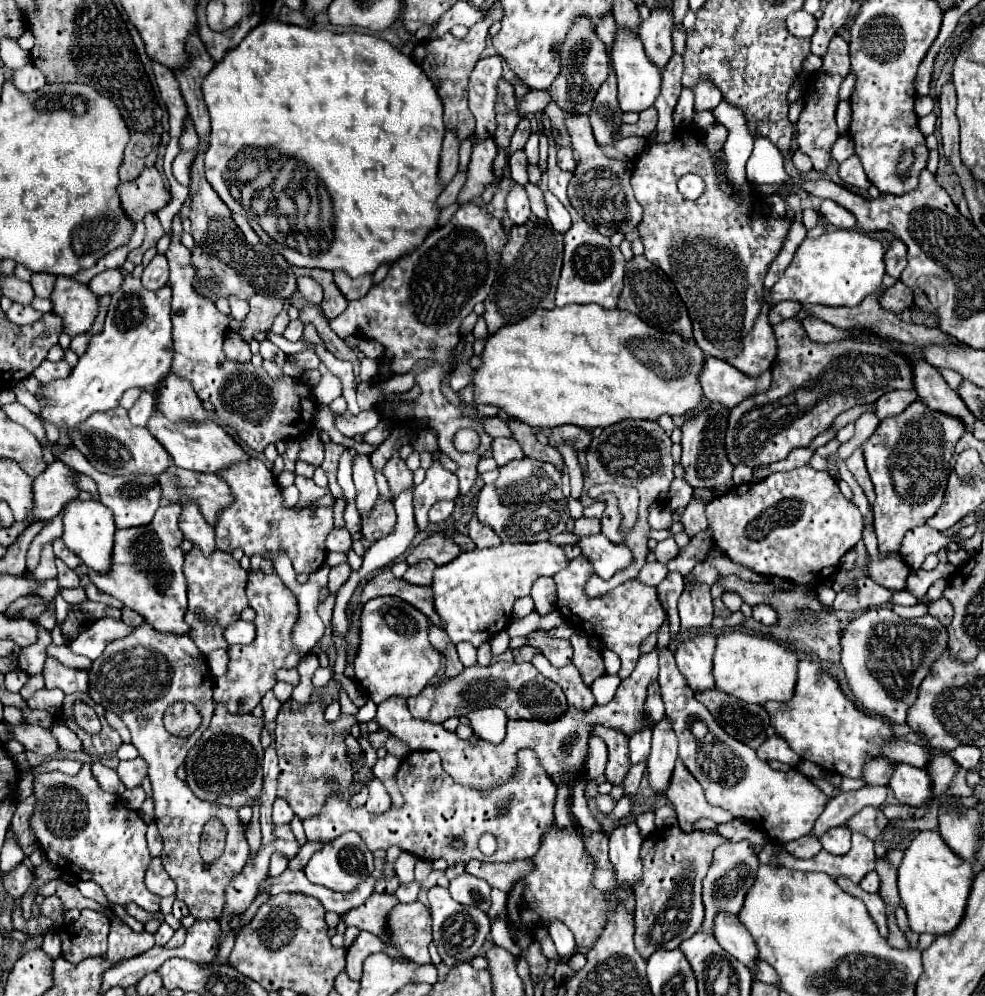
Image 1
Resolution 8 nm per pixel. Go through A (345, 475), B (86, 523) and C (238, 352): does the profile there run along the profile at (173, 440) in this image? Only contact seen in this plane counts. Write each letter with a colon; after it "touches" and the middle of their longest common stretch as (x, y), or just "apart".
A: apart
B: apart
C: apart

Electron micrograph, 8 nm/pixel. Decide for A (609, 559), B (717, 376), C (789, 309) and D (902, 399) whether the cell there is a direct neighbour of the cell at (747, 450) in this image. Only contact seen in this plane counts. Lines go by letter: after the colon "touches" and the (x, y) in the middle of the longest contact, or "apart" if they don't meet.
A: apart
B: touches (759, 394)
C: touches (784, 320)
D: touches (893, 391)

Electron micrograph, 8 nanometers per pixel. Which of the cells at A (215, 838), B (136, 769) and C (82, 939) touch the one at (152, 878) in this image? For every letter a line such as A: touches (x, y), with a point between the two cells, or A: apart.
A: apart
B: apart
C: apart

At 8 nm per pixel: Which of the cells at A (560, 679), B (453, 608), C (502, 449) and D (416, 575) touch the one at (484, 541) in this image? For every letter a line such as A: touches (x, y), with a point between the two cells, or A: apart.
A: apart
B: touches (489, 547)
C: apart
D: apart

